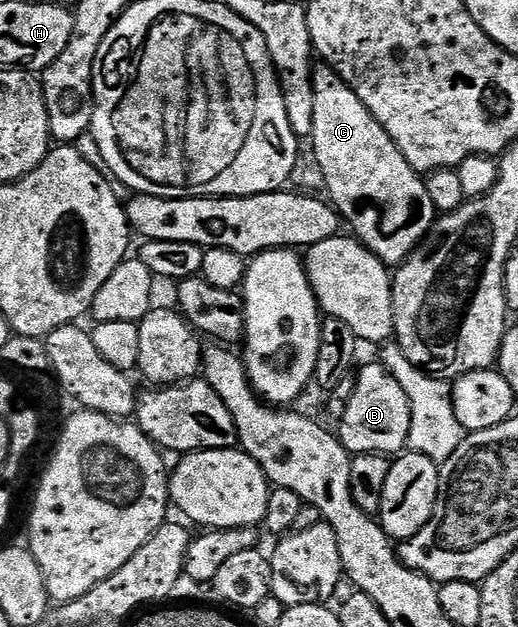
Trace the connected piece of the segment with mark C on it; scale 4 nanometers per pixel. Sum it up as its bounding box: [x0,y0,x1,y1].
[312,63,436,266]

